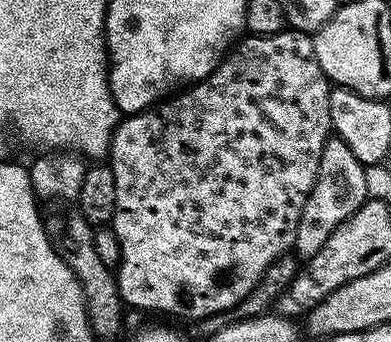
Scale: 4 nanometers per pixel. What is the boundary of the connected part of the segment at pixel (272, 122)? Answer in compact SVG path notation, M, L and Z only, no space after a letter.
M286 28L271 36L242 37L230 49L229 53L222 58L220 64L201 82L196 83L192 88L185 88L180 92L174 93L172 96L158 102L157 105L149 107L148 110L141 110L138 114L122 117L121 121L117 123L116 130L113 131L113 139L109 142L107 165L113 169L113 175L115 176L115 212L113 213L111 229L115 232L115 236L119 240L119 248L121 249L121 262L115 267L117 290L121 293L121 301L126 307L134 306L137 310L158 310L161 314L178 314L181 318L194 318L194 320L200 320L210 314L225 314L235 309L255 289L261 277L269 271L269 265L272 262L280 258L281 255L290 253L293 250L293 237L297 231L297 225L301 222L301 213L307 204L307 196L317 179L319 160L323 156L325 141L331 136L331 127L329 125L330 89L331 83L329 79L325 77L323 68L319 68L319 60L315 60L315 48L313 47L312 37L308 33Z

